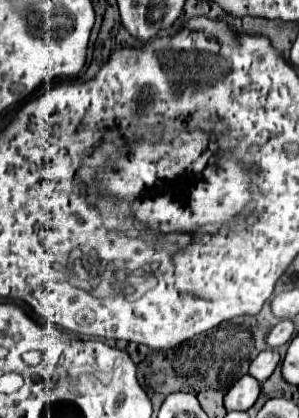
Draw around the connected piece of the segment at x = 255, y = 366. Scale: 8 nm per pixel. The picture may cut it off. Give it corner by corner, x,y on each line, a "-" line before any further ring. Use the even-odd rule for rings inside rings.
264,350
250,362
248,374
252,374
258,382
264,382
274,372
278,360
280,360
280,356
276,350

